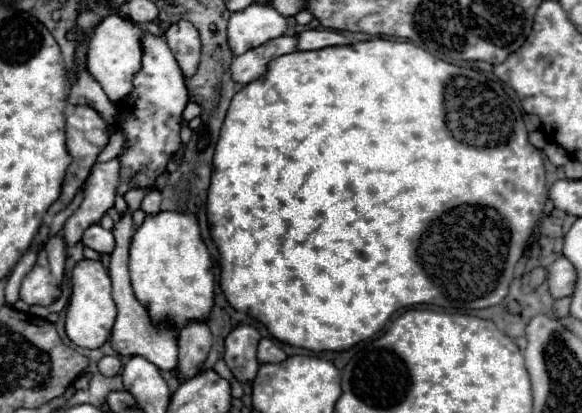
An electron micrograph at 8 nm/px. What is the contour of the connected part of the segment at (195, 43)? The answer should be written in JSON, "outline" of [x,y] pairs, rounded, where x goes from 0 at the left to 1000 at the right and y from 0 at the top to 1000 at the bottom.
{"outline":[[[308,48],[308,53],[294,58],[280,87],[284,87],[294,126],[301,131],[304,155],[314,169],[314,184],[321,184],[321,189],[332,184],[338,174],[342,131],[345,131],[345,102],[342,102],[338,68],[321,48]]]}

